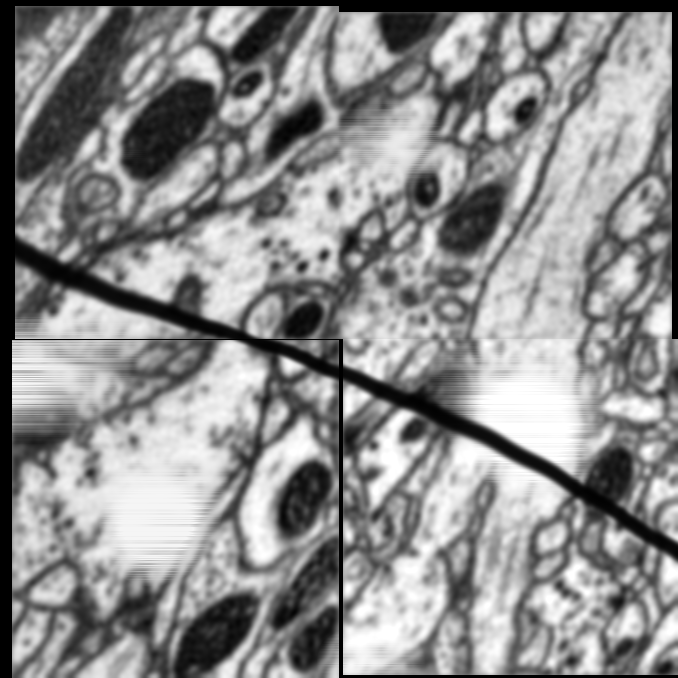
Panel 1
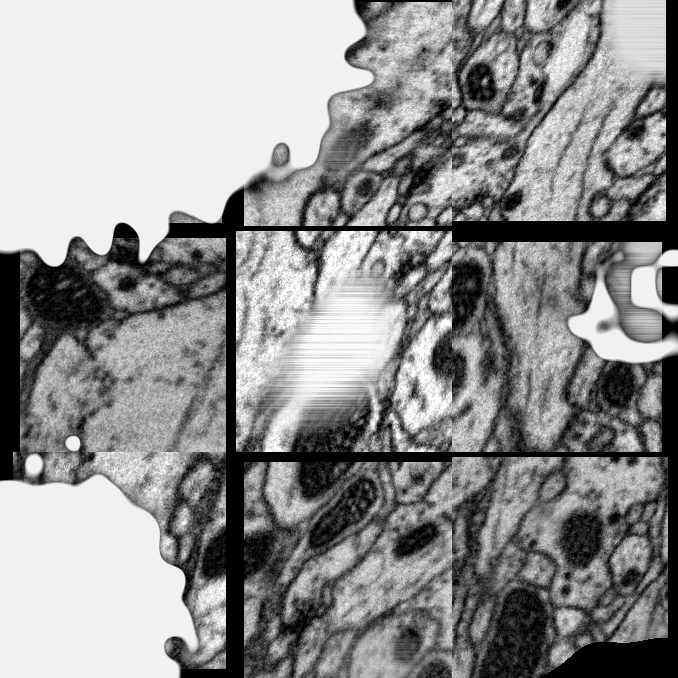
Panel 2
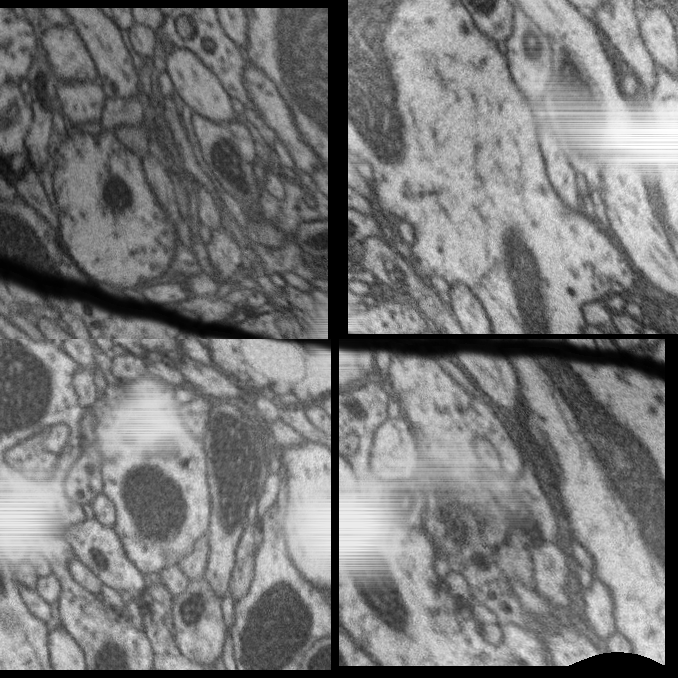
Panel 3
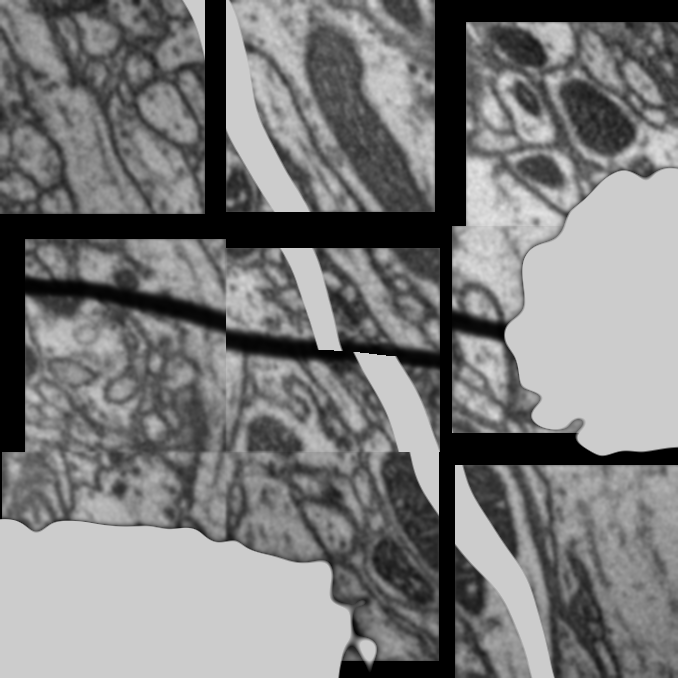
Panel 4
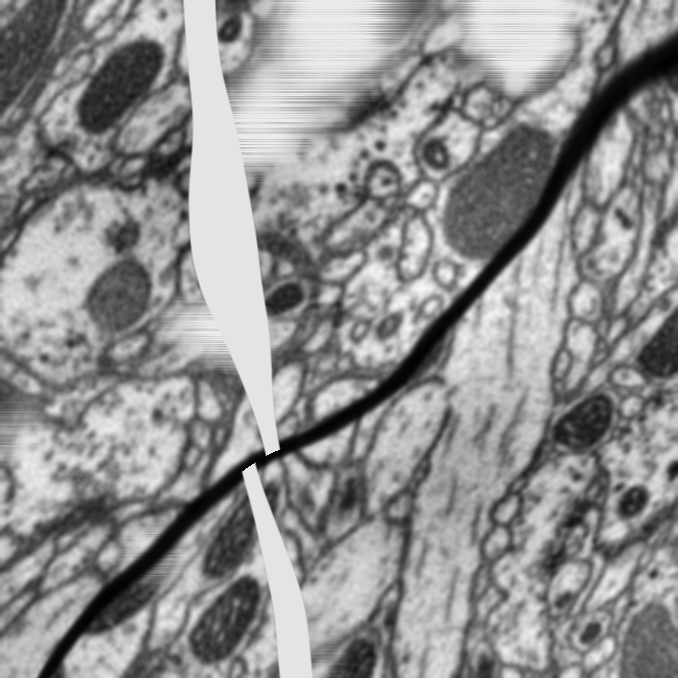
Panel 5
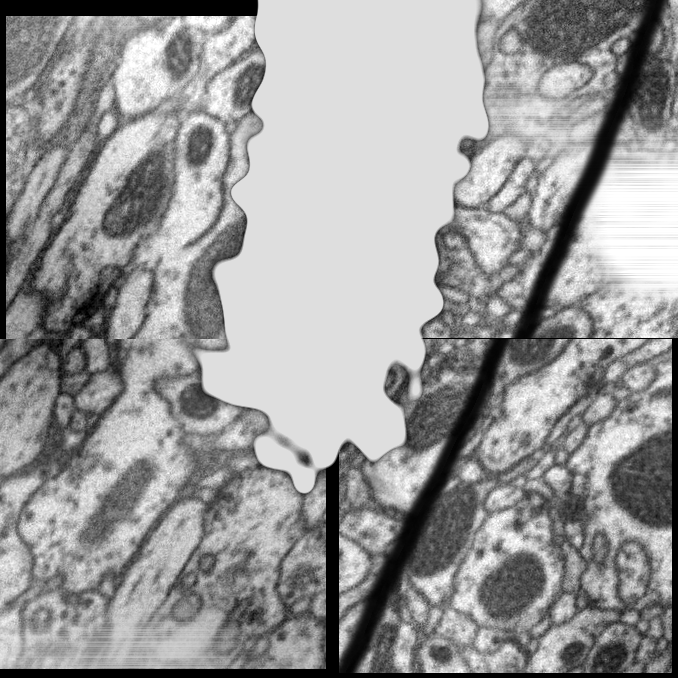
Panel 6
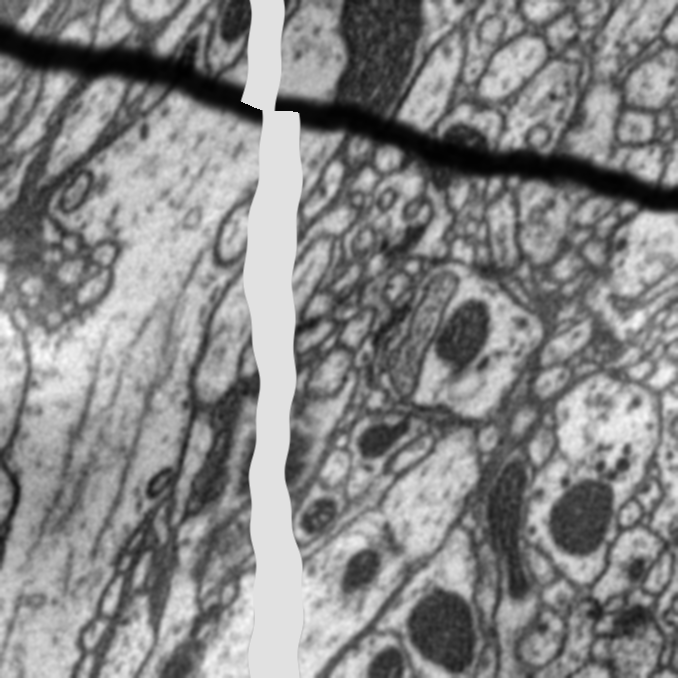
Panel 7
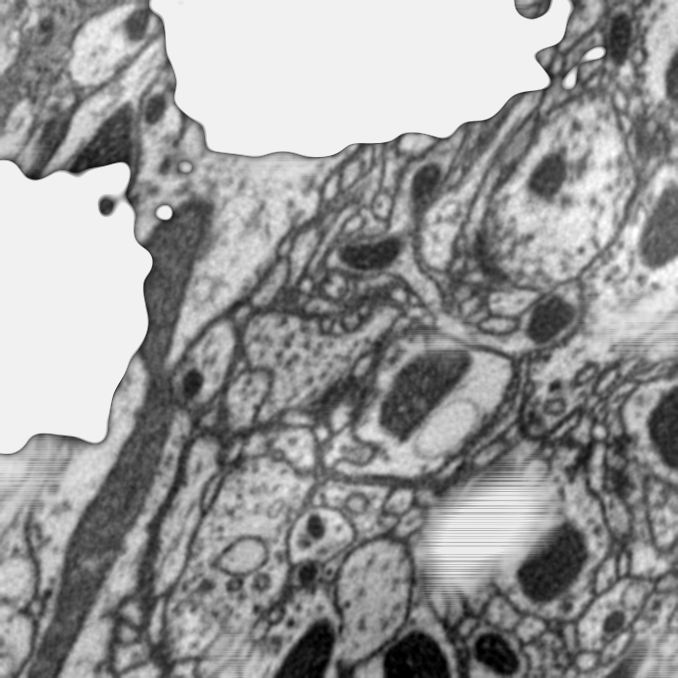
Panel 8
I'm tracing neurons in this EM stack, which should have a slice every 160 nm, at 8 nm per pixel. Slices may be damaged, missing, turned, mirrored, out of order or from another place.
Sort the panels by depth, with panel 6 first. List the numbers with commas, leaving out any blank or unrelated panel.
6, 8, 3, 7, 4, 2, 1, 5

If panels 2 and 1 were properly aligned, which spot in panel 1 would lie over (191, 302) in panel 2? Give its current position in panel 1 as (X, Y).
(130, 397)

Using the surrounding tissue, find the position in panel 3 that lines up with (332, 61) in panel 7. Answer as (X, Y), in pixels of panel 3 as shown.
(396, 37)

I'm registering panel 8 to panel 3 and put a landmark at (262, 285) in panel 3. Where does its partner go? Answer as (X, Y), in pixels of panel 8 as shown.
(419, 302)

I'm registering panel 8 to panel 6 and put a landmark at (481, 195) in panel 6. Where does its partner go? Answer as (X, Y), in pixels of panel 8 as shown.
(415, 167)

